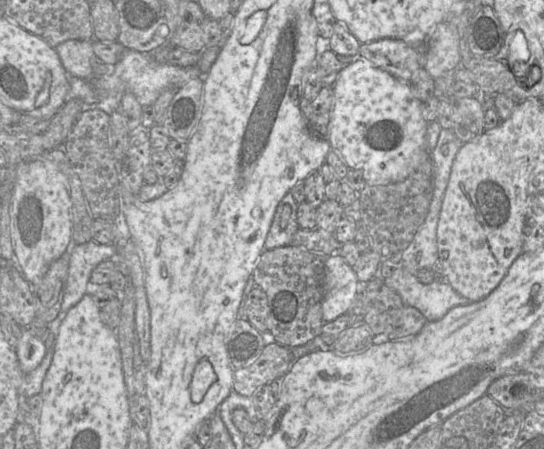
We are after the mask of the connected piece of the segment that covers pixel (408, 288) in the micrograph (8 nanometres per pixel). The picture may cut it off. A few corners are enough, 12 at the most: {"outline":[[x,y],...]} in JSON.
{"outline":[[400,264],[385,285],[428,322],[472,303],[446,281],[423,284]]}

